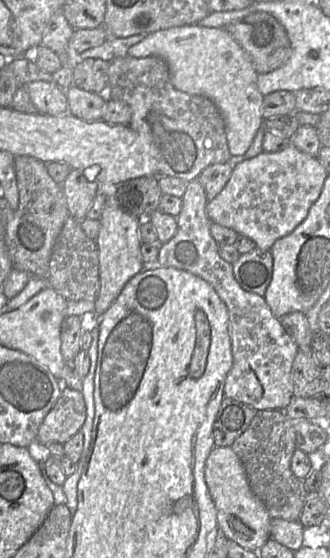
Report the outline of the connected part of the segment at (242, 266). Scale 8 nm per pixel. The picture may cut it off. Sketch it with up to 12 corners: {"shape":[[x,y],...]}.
{"shape":[[256,247],[232,266],[244,290],[264,297],[272,278],[270,250]]}

